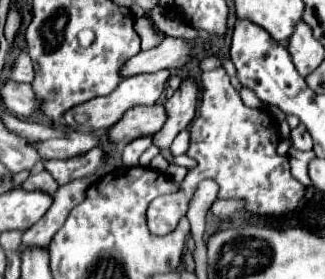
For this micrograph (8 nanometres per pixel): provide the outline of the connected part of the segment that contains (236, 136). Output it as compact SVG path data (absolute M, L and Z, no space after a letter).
M222 68L202 72L200 92L200 114L190 124L190 148L186 152L186 156L196 160L196 166L188 170L176 194L160 196L148 206L150 232L158 236L172 232L178 220L186 216L188 202L202 180L214 180L220 186L220 200L242 200L244 210L252 216L278 218L290 214L304 198L306 186L290 174L288 156L276 152L280 134L272 114L244 106L240 92L230 84L230 78Z

